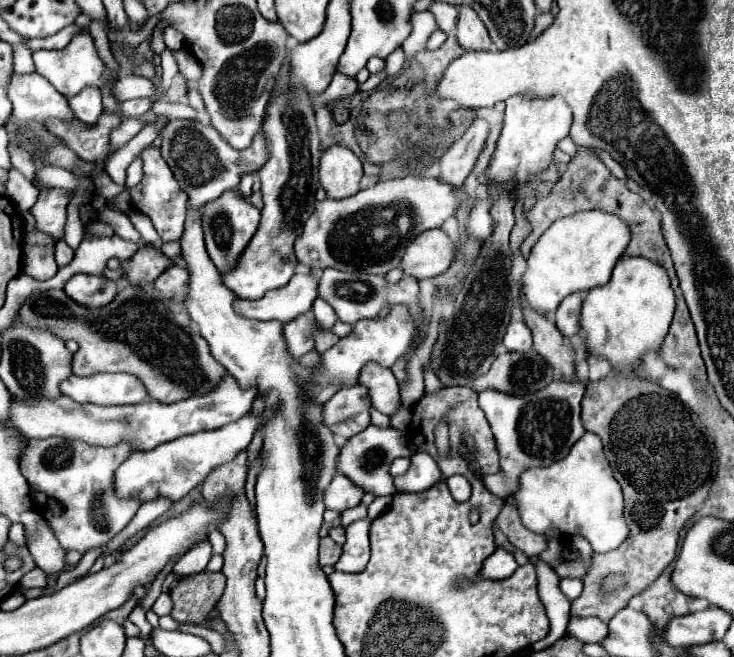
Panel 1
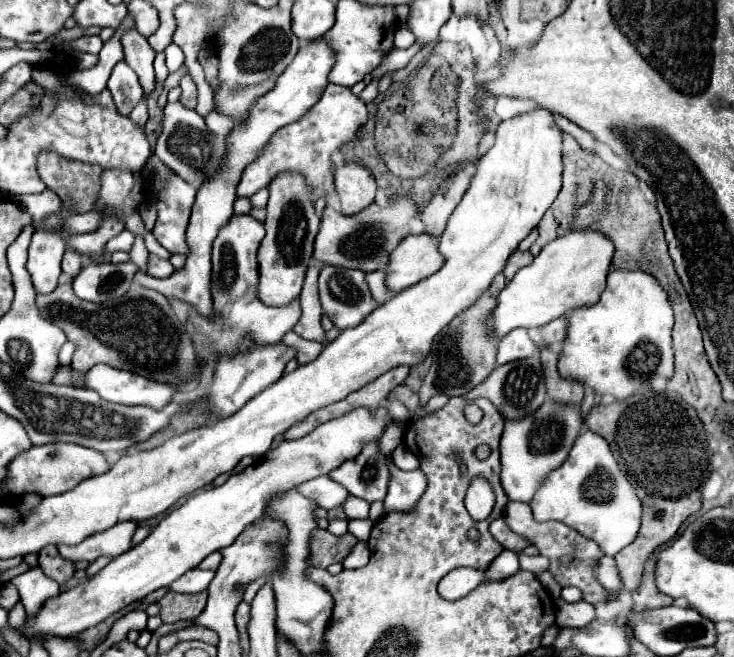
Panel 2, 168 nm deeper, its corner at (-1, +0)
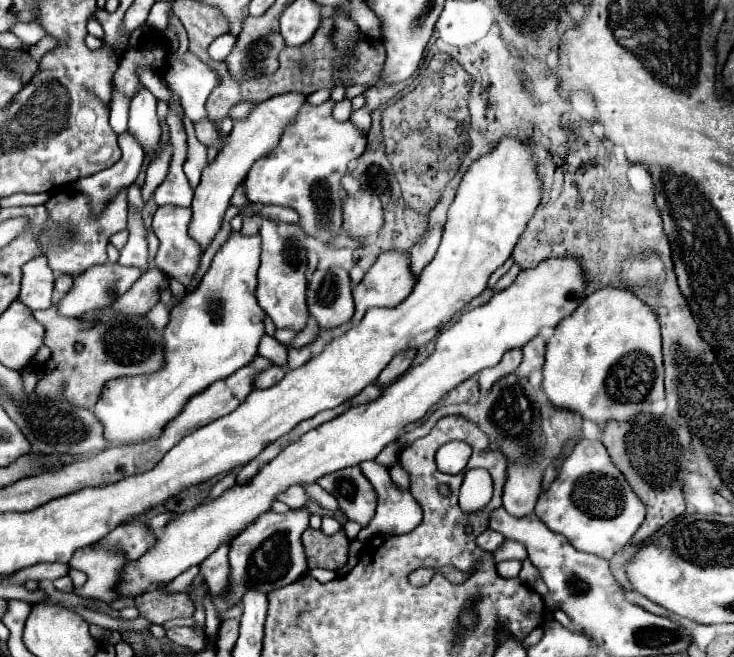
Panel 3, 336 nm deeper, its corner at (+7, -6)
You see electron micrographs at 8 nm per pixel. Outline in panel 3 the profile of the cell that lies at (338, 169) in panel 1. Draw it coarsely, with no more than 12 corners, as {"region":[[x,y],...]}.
{"region":[[360,191],[344,201],[344,233],[356,241],[384,225],[382,205]]}

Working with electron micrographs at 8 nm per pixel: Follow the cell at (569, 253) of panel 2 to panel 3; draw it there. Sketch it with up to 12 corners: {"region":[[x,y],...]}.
{"region":[[572,257],[520,271],[434,353],[176,515],[124,597],[232,541],[284,489],[374,459],[456,385],[584,301]]}

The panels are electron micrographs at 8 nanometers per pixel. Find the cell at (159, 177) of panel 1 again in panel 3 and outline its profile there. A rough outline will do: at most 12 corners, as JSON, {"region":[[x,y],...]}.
{"region":[[158,207],[156,267],[194,291],[202,249],[192,209]]}

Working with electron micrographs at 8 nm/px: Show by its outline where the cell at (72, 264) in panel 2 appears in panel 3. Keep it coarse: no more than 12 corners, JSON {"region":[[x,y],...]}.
{"region":[[58,275],[54,289],[66,295],[74,285],[70,275]]}

